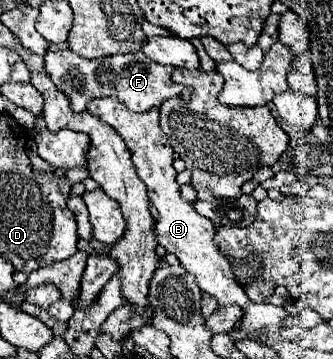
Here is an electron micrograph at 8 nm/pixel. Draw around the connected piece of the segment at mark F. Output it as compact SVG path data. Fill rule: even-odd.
M65 49L45 53L45 71L51 81L69 97L69 107L75 113L87 111L87 101L93 97L109 97L115 95L121 103L125 103L131 111L149 111L159 107L163 101L181 95L183 87L171 81L173 67L163 67L159 63L149 61L141 51L129 55L111 55L101 59L83 59L77 53Z

